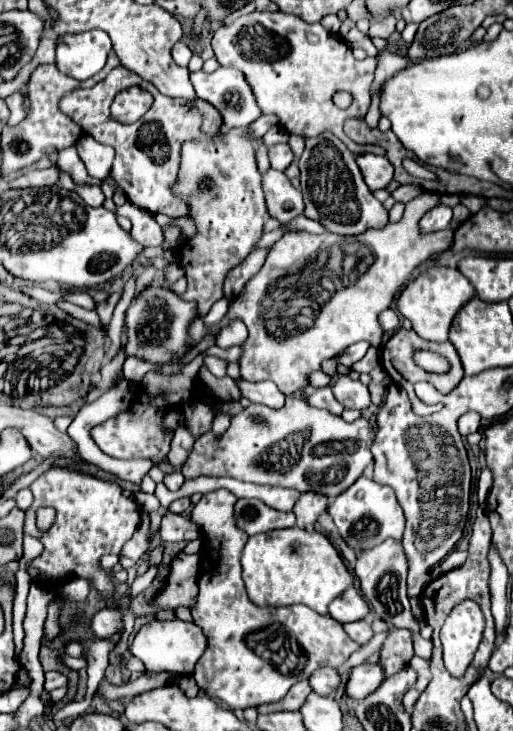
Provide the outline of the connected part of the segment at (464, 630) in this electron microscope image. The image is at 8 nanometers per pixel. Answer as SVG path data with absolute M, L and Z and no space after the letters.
M474 600L460 602L442 626L442 646L444 646L444 664L458 676L464 672L474 658L474 652L480 644L485 627L483 612Z

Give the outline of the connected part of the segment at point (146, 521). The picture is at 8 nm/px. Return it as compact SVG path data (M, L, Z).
M142 512L142 520L140 520L138 530L126 542L126 546L122 548L120 554L128 556L132 560L140 560L148 550L150 550L150 516L146 512Z

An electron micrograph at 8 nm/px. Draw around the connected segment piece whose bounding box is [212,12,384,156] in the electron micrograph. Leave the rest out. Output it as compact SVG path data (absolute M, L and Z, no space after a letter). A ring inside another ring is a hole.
M252 12L240 16L234 24L222 26L212 38L212 48L220 66L240 70L250 84L262 114L276 114L280 126L288 134L302 138L316 136L330 128L354 154L384 154L378 144L356 144L350 140L342 124L350 116L364 116L370 106L370 86L374 80L376 58L356 60L350 46L338 34L324 30L318 22L308 24L294 14L284 12ZM346 90L354 96L352 106L342 110L334 104L334 94Z

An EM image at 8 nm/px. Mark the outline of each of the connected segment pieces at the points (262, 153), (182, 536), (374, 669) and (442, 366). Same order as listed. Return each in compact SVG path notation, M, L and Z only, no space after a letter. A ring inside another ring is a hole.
M262 138L256 140L257 150L256 150L256 160L257 166L261 173L265 173L270 169L270 162L268 158L268 149L264 146Z
M167 511L162 517L160 536L166 542L180 542L180 540L196 540L202 536L200 528L190 519L183 517L181 514L175 514Z
M372 662L360 664L350 672L350 678L346 682L346 694L350 698L362 700L372 692L376 692L384 680L386 680L386 674L380 664L372 664Z
M416 350L414 352L414 360L420 368L424 368L426 372L434 372L434 374L444 374L450 370L450 364L444 356L431 352L430 350Z

